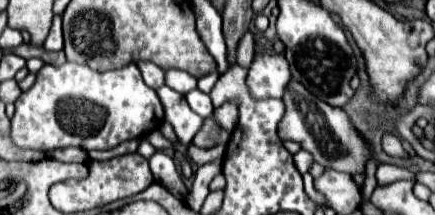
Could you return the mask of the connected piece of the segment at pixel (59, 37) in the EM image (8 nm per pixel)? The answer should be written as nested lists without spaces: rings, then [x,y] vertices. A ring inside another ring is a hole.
[[[61,16],[53,18],[53,26],[51,32],[45,40],[45,50],[63,50],[63,34],[61,34]]]

